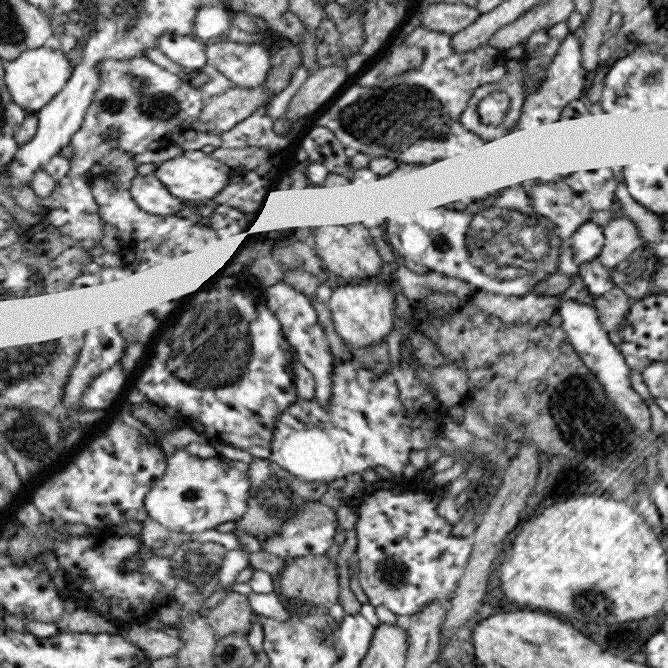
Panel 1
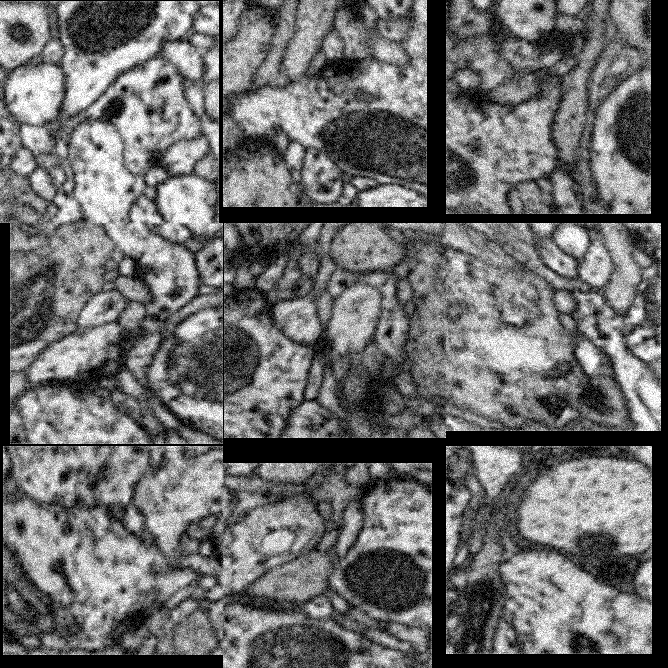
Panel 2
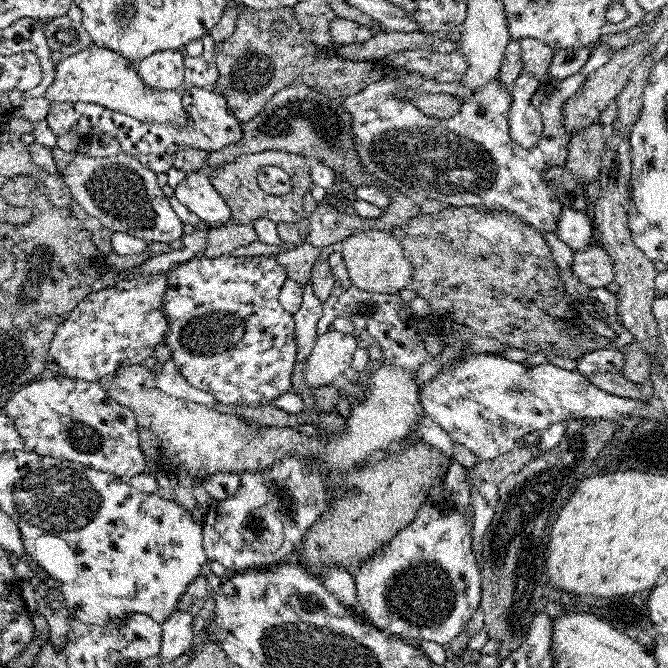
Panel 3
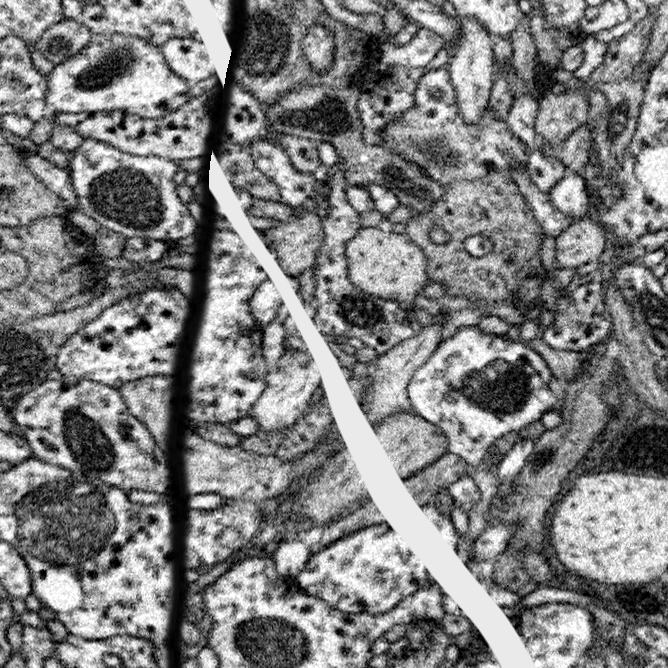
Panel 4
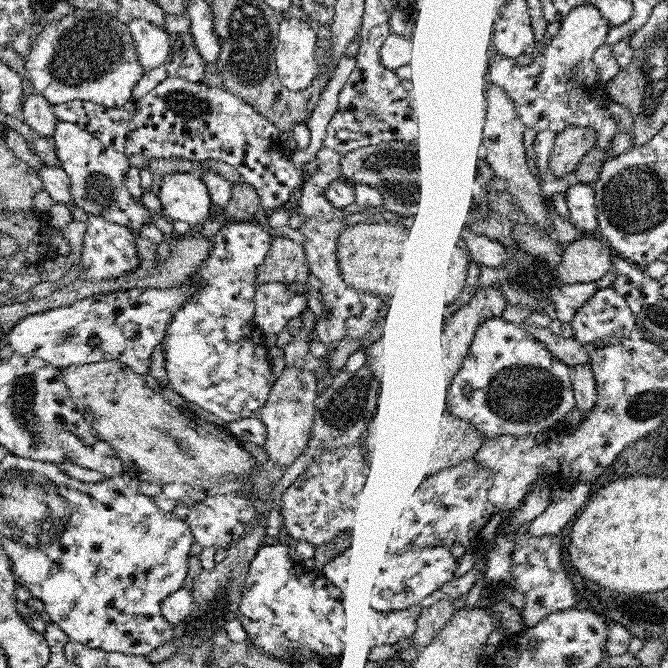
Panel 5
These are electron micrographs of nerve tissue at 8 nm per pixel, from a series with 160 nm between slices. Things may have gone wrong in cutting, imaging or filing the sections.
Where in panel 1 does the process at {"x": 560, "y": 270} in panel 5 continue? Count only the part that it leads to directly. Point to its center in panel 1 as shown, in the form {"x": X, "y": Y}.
{"x": 622, "y": 236}

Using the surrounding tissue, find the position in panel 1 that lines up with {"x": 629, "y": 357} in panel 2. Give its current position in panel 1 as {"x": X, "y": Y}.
{"x": 608, "y": 366}

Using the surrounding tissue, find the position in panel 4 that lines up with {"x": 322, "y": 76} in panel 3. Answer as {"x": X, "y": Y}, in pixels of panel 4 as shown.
{"x": 330, "y": 55}

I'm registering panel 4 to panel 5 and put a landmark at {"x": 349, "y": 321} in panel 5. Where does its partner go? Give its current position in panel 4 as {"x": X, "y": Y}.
{"x": 359, "y": 316}

